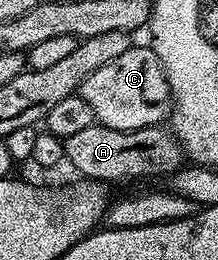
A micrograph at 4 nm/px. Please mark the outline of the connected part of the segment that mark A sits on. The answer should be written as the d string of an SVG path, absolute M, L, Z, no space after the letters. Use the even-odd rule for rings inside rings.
M95 122L79 133L65 137L64 143L66 160L72 167L78 168L79 177L100 180L108 186L115 186L121 180L154 180L157 176L169 178L184 164L181 144L173 131L162 126L121 132Z

